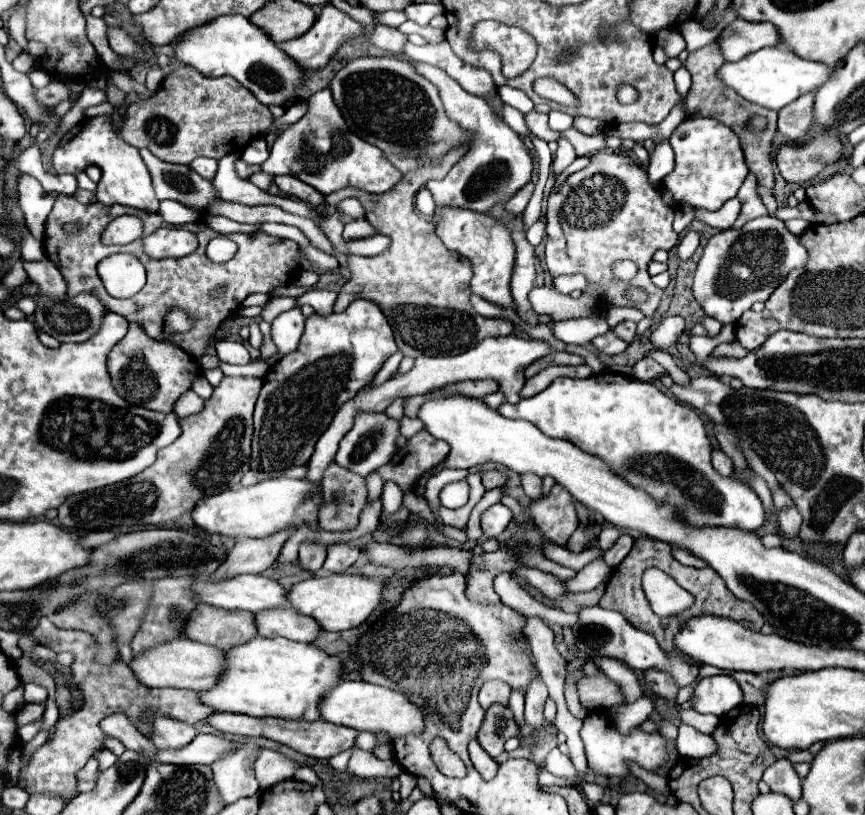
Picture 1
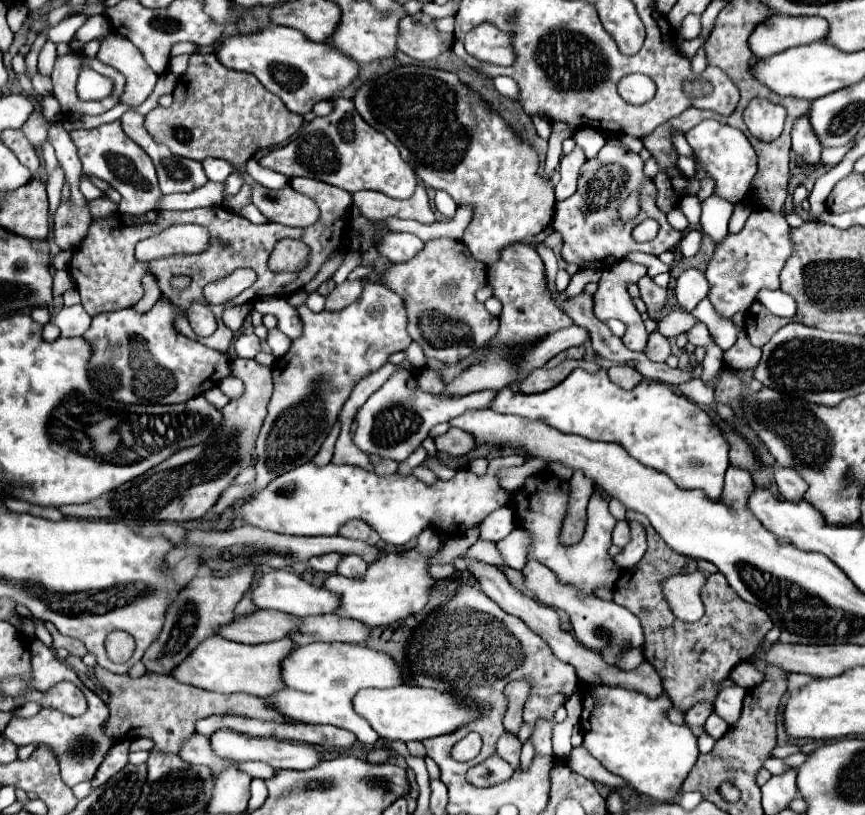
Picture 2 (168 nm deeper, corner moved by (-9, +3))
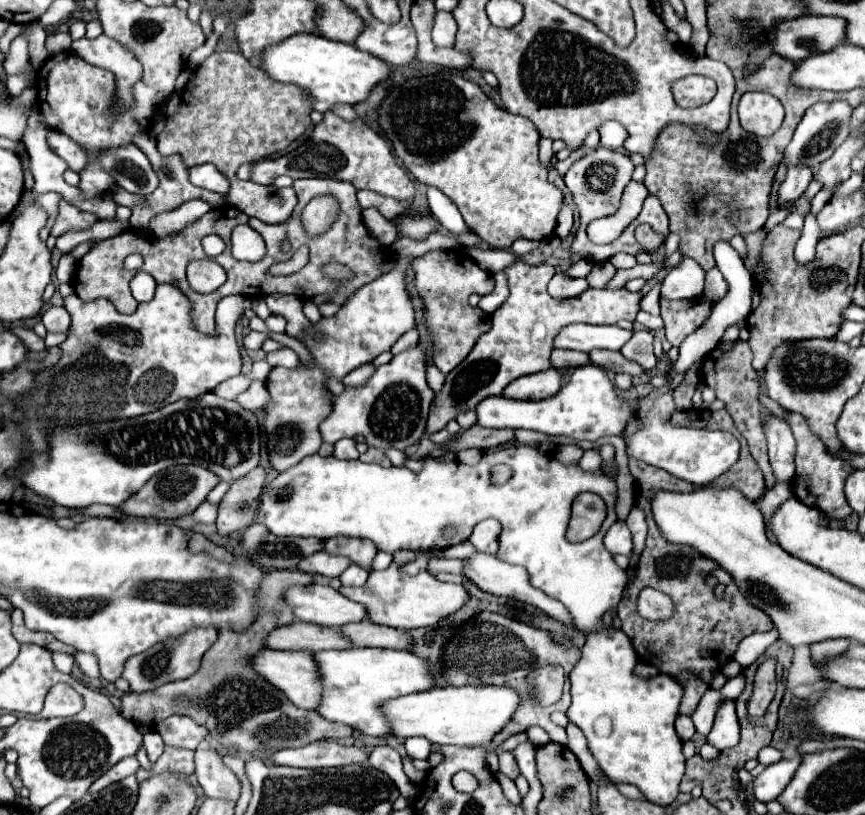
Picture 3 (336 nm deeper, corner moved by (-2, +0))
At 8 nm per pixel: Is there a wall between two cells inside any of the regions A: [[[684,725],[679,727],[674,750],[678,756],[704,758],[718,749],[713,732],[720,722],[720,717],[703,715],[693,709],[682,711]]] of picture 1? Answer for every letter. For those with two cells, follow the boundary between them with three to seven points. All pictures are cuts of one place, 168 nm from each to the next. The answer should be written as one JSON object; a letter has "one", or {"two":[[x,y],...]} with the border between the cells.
{"A":{"two":[[684,724],[686,723],[699,731],[712,735]]}}

